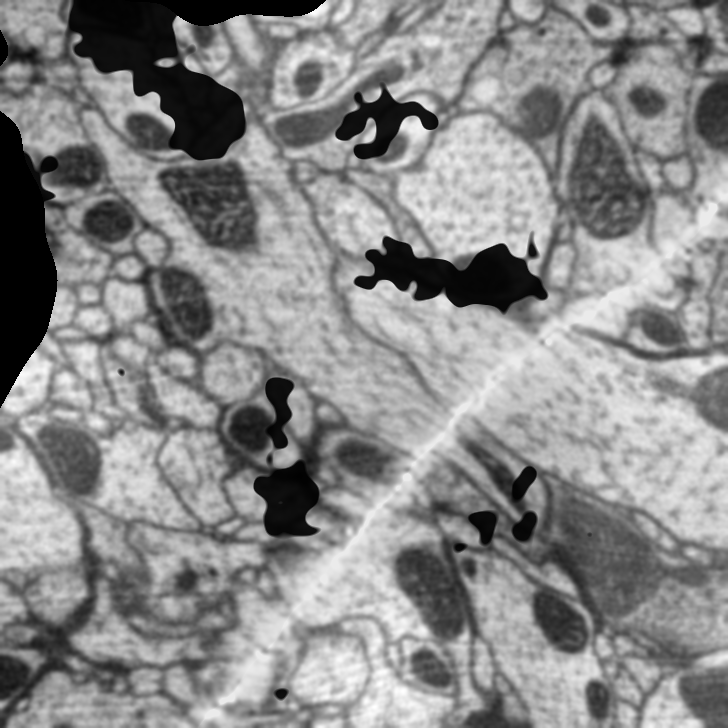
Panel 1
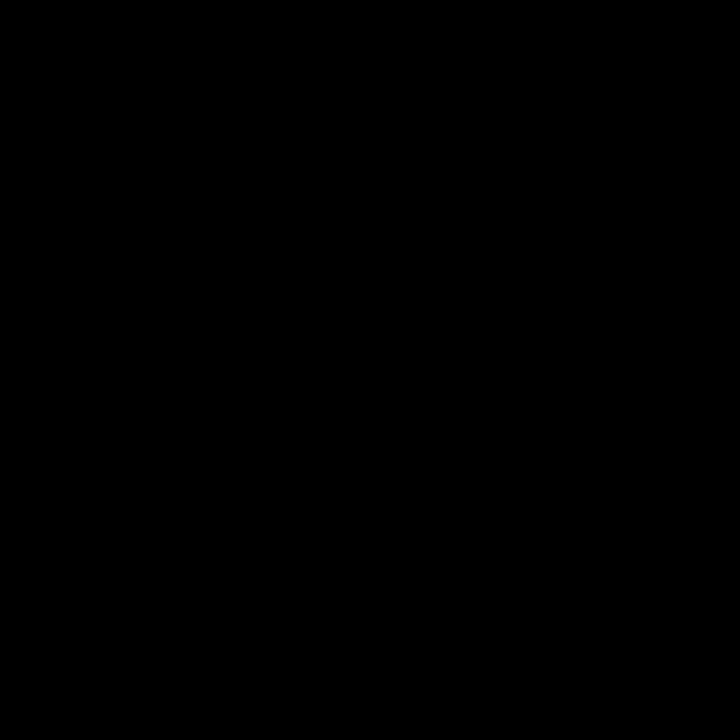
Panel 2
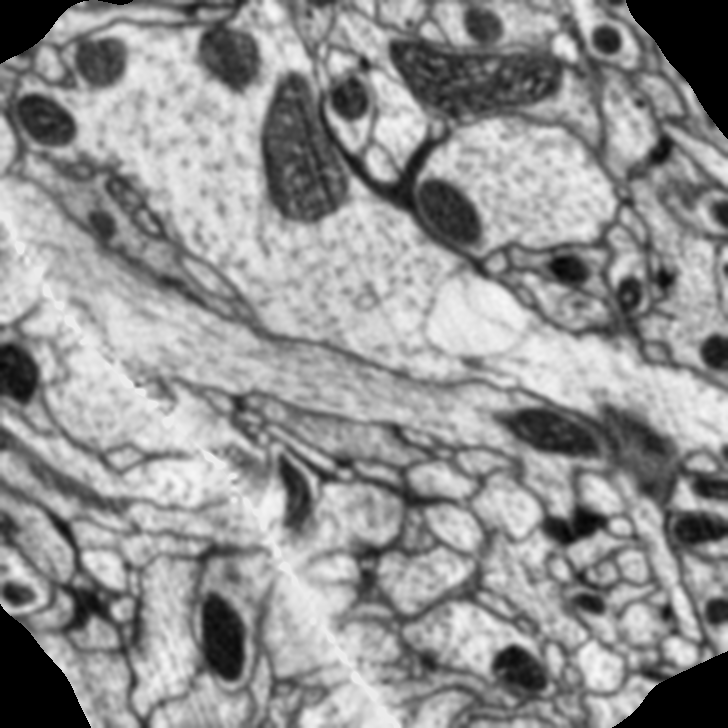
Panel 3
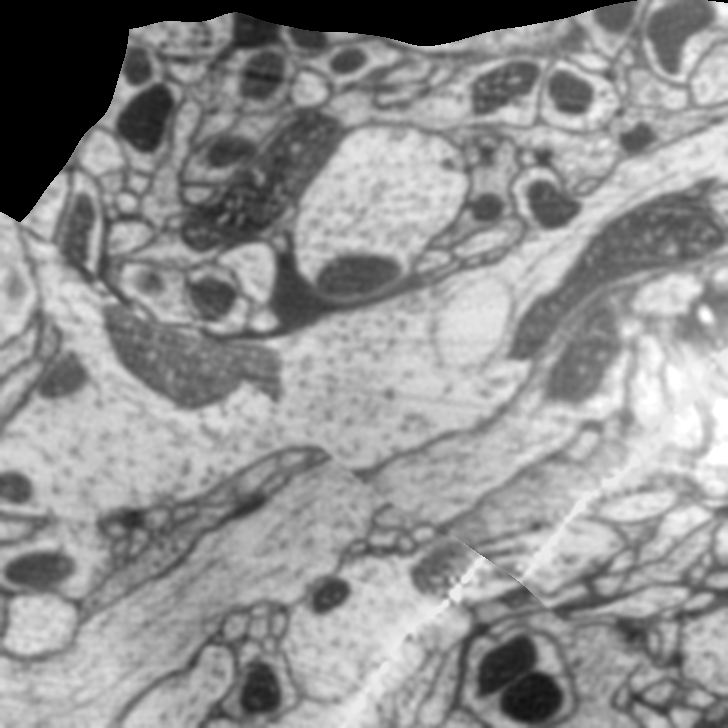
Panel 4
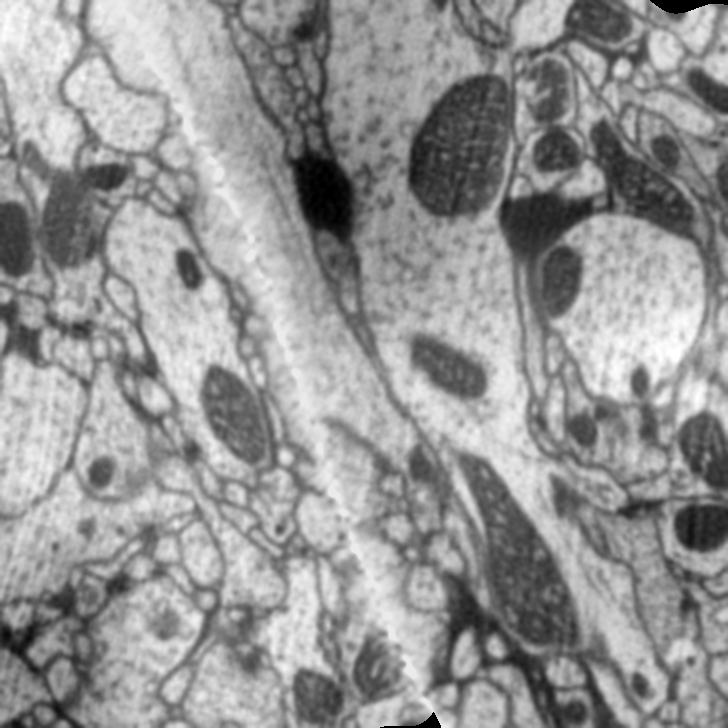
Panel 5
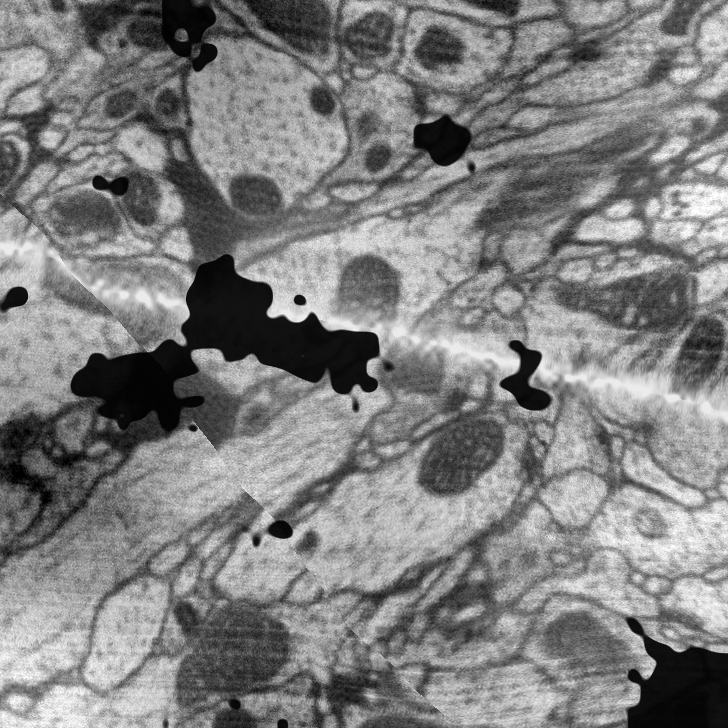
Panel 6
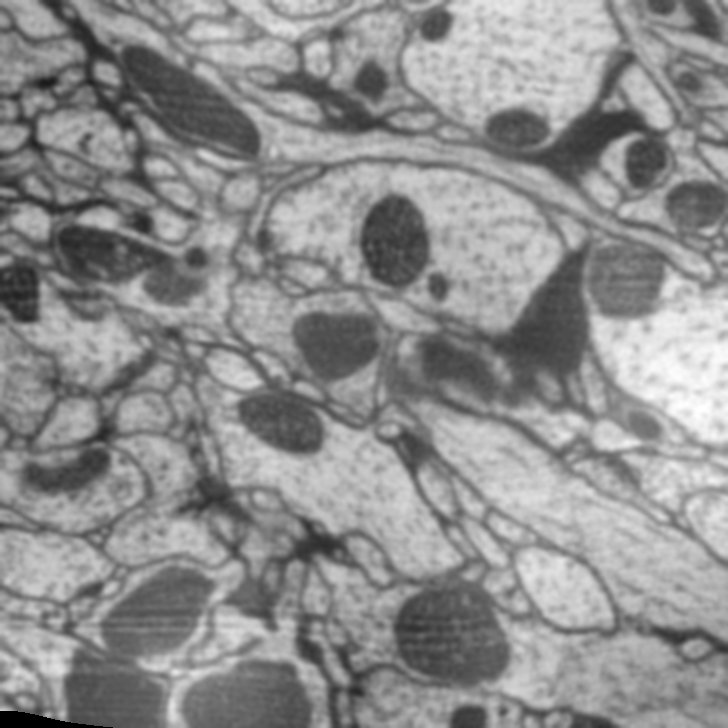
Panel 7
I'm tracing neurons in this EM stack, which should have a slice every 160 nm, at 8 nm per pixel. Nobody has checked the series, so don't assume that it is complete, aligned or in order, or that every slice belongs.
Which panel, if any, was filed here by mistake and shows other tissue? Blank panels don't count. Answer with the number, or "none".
none

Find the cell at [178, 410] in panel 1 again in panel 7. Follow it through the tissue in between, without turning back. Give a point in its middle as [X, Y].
[233, 370]

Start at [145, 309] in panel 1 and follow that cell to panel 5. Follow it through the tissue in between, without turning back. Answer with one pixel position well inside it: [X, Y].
[486, 708]

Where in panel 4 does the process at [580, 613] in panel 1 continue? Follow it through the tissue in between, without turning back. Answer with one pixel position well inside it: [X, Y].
[375, 601]

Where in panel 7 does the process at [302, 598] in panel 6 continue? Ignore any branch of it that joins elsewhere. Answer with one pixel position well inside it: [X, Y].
[361, 550]

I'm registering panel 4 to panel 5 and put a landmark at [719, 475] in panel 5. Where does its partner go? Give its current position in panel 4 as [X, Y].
[515, 81]

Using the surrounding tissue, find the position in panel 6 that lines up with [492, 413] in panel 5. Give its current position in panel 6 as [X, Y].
[390, 256]

